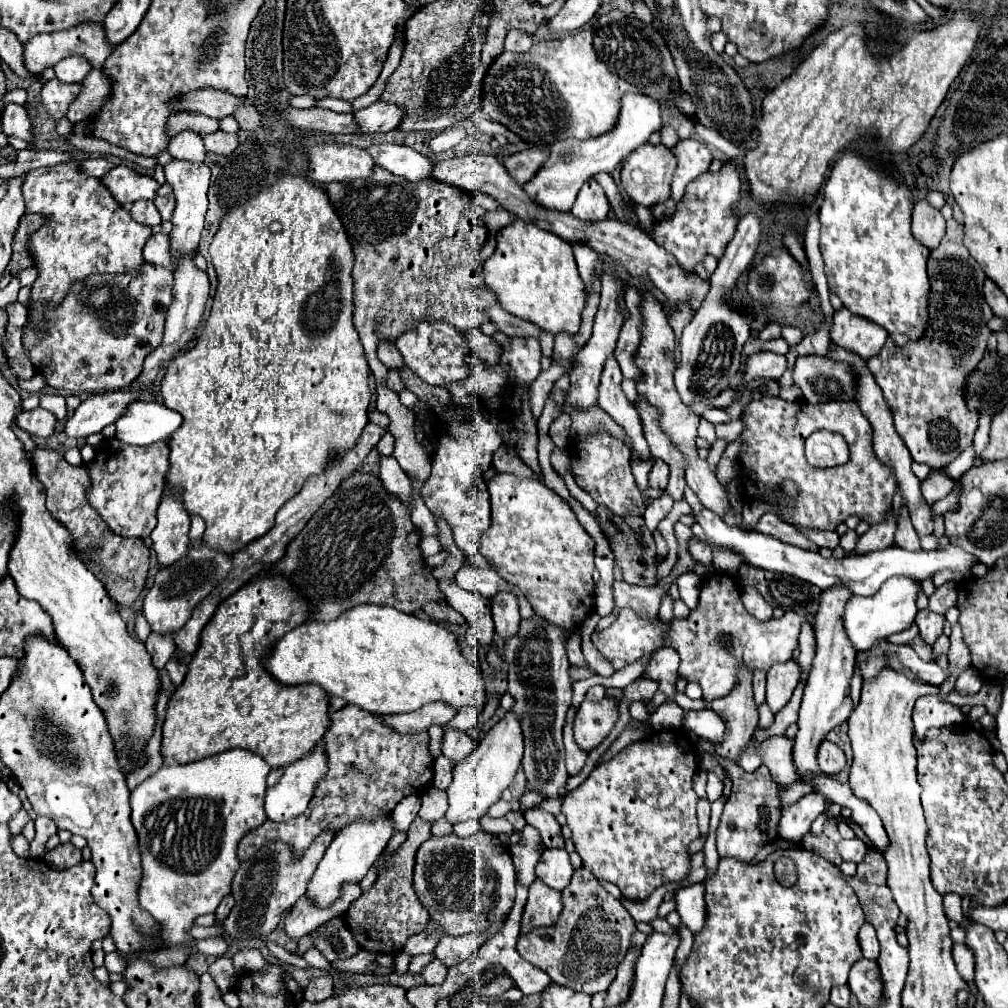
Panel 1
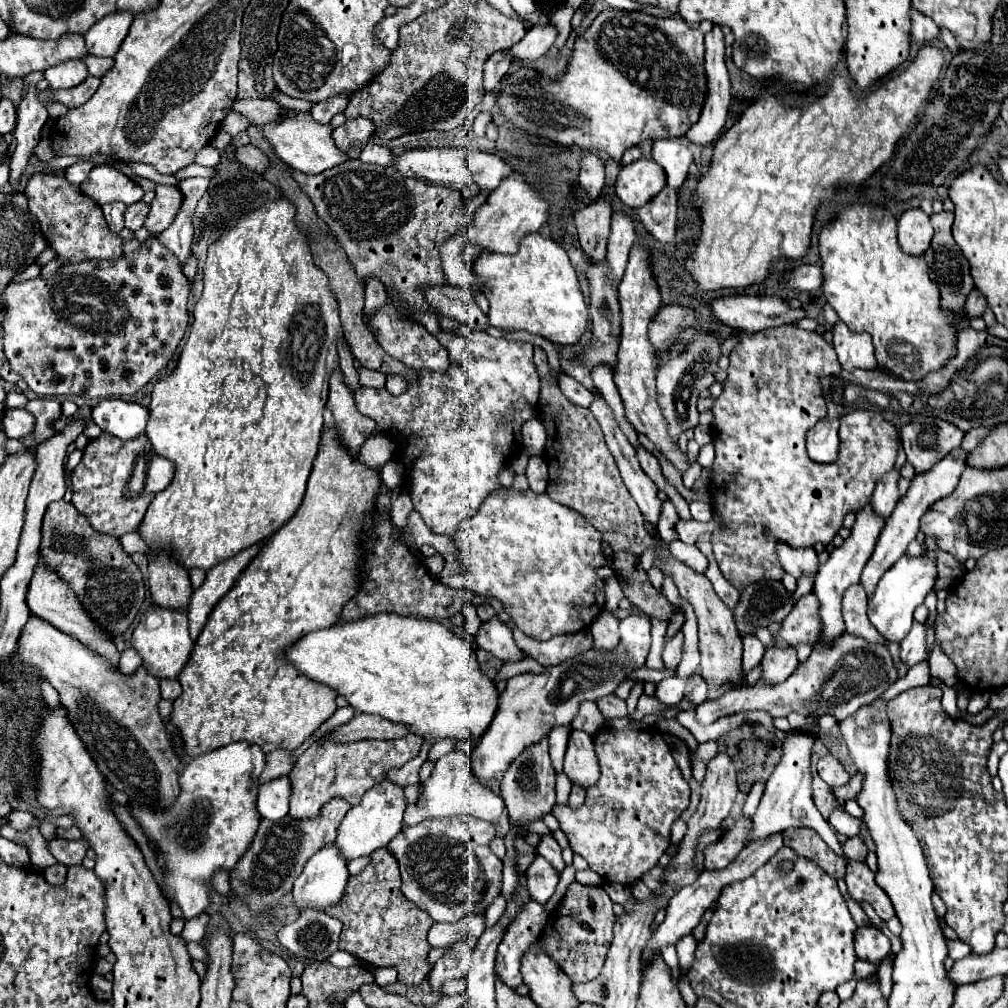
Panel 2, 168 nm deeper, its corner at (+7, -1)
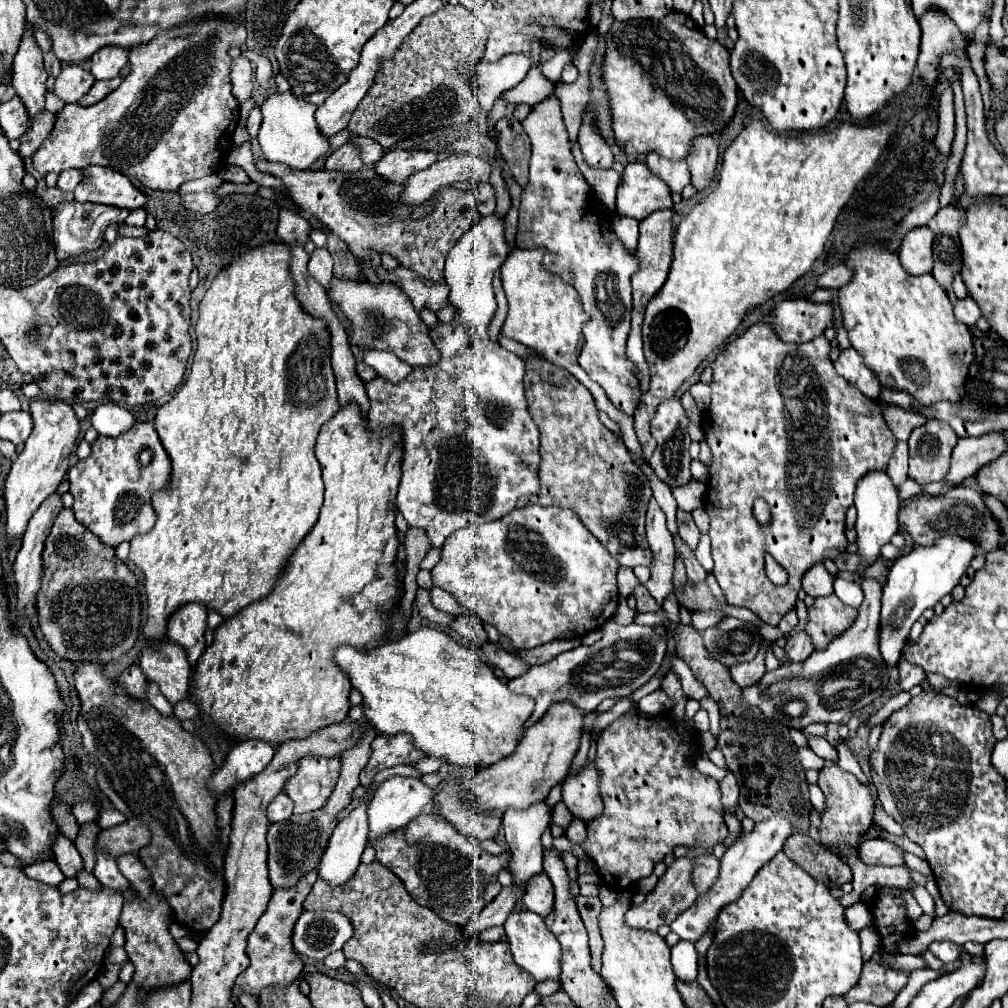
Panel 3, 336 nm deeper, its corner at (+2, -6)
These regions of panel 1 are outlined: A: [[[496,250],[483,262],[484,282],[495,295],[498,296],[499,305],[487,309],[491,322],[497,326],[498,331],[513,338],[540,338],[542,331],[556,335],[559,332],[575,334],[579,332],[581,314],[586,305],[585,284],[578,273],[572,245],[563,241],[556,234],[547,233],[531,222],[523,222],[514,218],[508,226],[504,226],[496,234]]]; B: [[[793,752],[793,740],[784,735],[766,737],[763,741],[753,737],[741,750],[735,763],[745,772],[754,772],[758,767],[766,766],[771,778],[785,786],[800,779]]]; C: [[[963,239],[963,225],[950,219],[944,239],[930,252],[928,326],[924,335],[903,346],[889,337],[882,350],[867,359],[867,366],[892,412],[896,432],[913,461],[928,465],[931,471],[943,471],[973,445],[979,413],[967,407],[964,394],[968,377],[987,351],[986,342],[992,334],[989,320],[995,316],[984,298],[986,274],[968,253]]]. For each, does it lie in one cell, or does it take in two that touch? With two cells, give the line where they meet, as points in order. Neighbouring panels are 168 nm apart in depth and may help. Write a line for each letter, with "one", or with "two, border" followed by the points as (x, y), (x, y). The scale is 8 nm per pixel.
A: two, border (499, 306), (521, 319), (534, 323), (543, 330)
B: one
C: one

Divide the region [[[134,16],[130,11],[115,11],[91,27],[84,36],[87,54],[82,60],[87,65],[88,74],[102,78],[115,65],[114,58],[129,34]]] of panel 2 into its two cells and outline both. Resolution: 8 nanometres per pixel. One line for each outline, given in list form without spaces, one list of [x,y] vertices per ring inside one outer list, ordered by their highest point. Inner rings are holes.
[[[115,11],[91,27],[84,36],[87,54],[95,57],[115,58],[116,53],[129,34],[134,16],[130,11]]]
[[[89,53],[82,60],[88,67],[88,74],[92,75],[92,77],[99,77],[99,79],[115,65],[112,57],[95,57],[95,55],[89,55]]]

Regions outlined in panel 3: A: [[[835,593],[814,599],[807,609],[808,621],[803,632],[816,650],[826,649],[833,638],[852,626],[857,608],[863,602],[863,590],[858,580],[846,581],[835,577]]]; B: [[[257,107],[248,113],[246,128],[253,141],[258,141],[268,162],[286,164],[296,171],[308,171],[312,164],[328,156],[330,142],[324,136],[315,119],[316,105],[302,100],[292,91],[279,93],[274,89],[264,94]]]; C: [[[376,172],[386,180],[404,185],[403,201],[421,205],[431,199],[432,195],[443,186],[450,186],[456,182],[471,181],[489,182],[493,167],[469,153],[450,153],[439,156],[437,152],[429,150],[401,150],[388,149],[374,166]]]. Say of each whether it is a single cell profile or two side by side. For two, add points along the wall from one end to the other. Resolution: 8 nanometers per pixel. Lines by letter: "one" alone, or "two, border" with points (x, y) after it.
A: two, border (835, 592), (846, 605), (856, 609)
B: two, border (258, 105), (262, 118), (256, 140)
C: two, border (440, 156), (425, 169), (414, 173), (406, 181), (405, 185)

